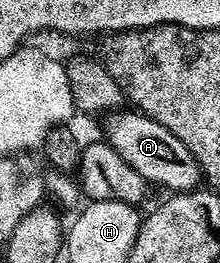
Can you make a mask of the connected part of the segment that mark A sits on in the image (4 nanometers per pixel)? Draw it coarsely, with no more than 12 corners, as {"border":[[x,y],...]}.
{"border":[[116,111],[103,136],[167,191],[201,184],[194,155],[162,123]]}

